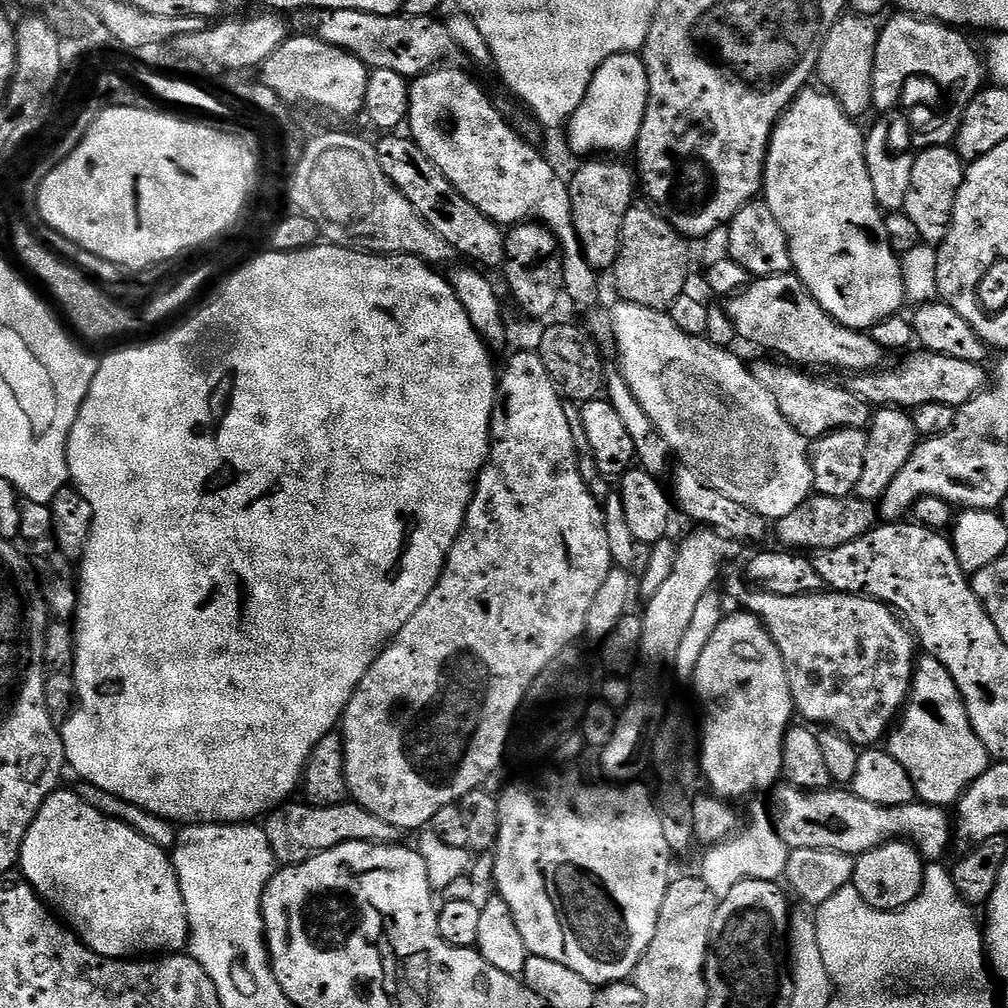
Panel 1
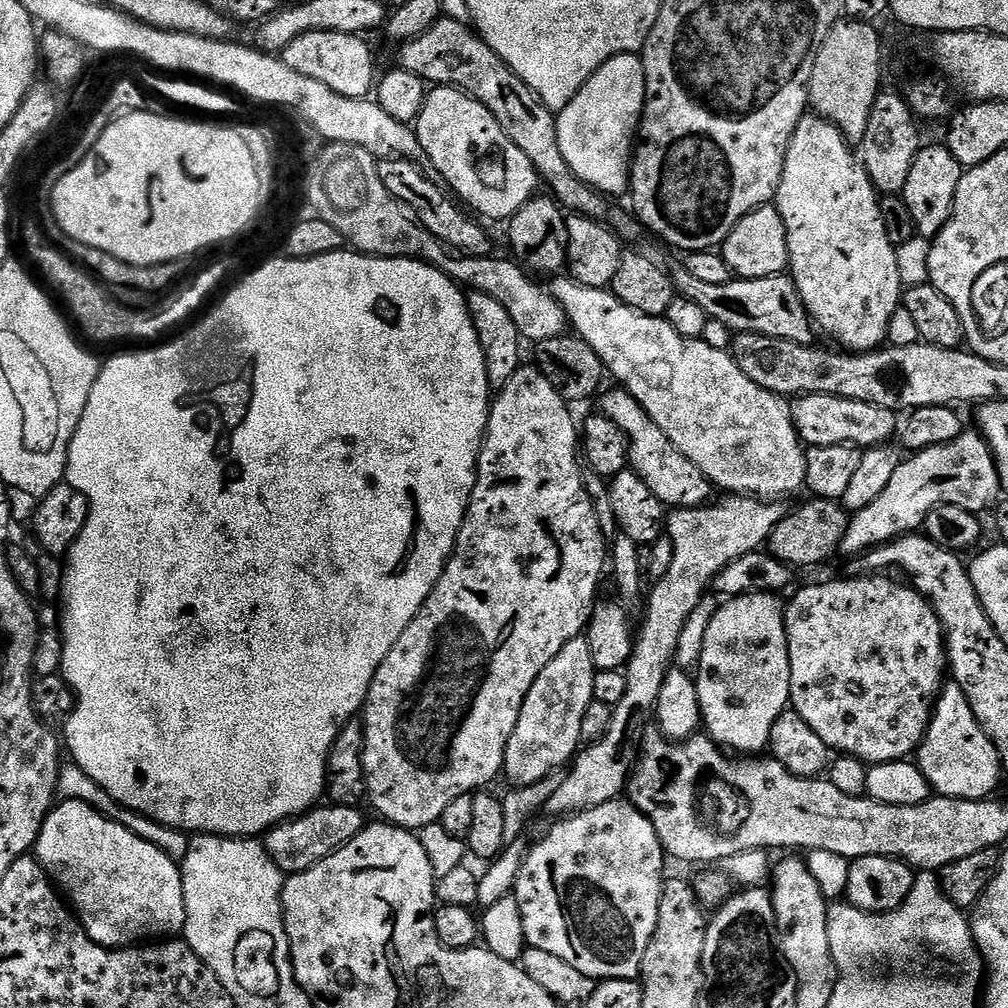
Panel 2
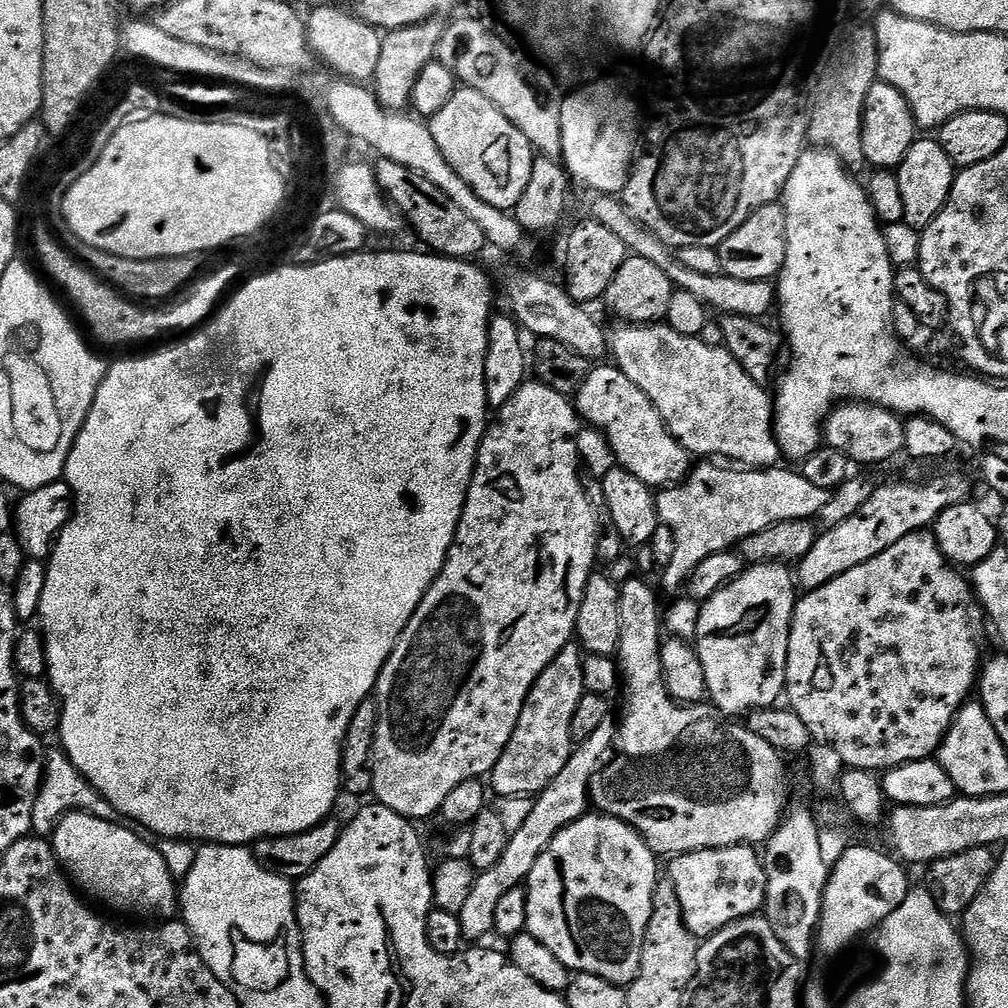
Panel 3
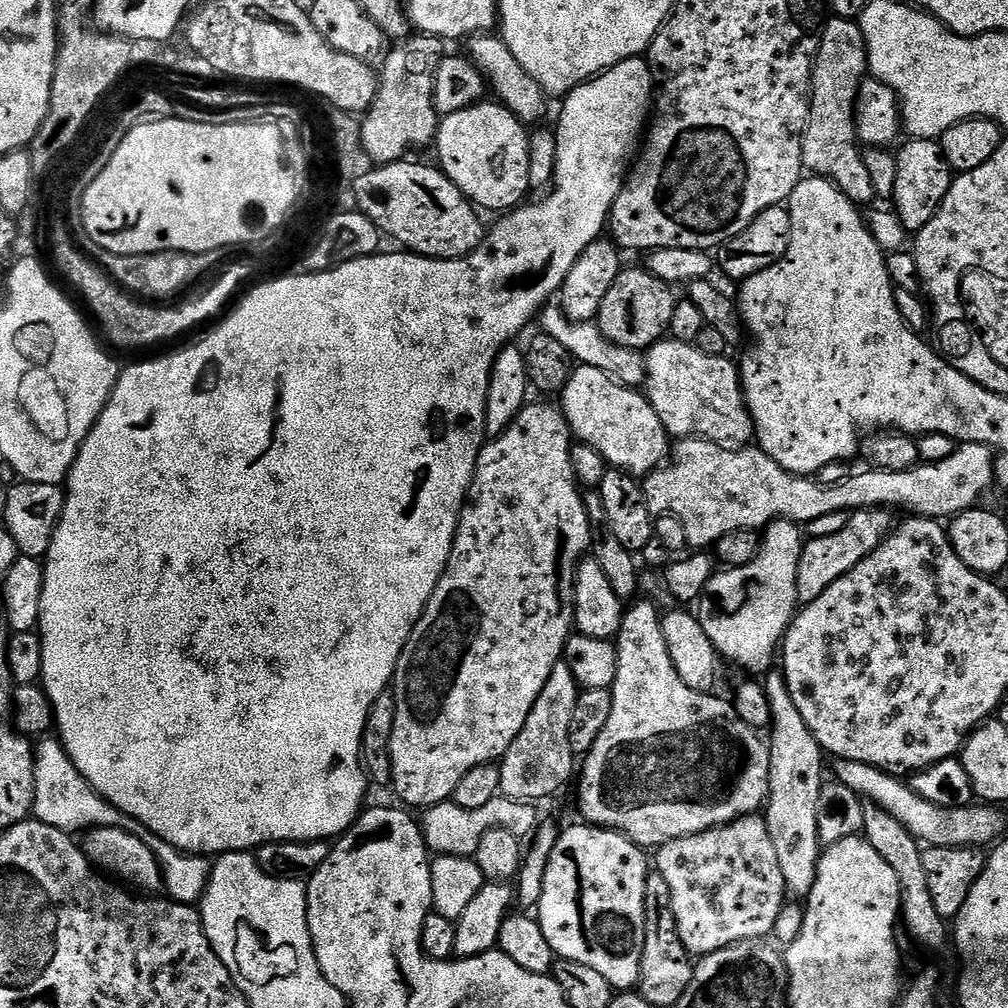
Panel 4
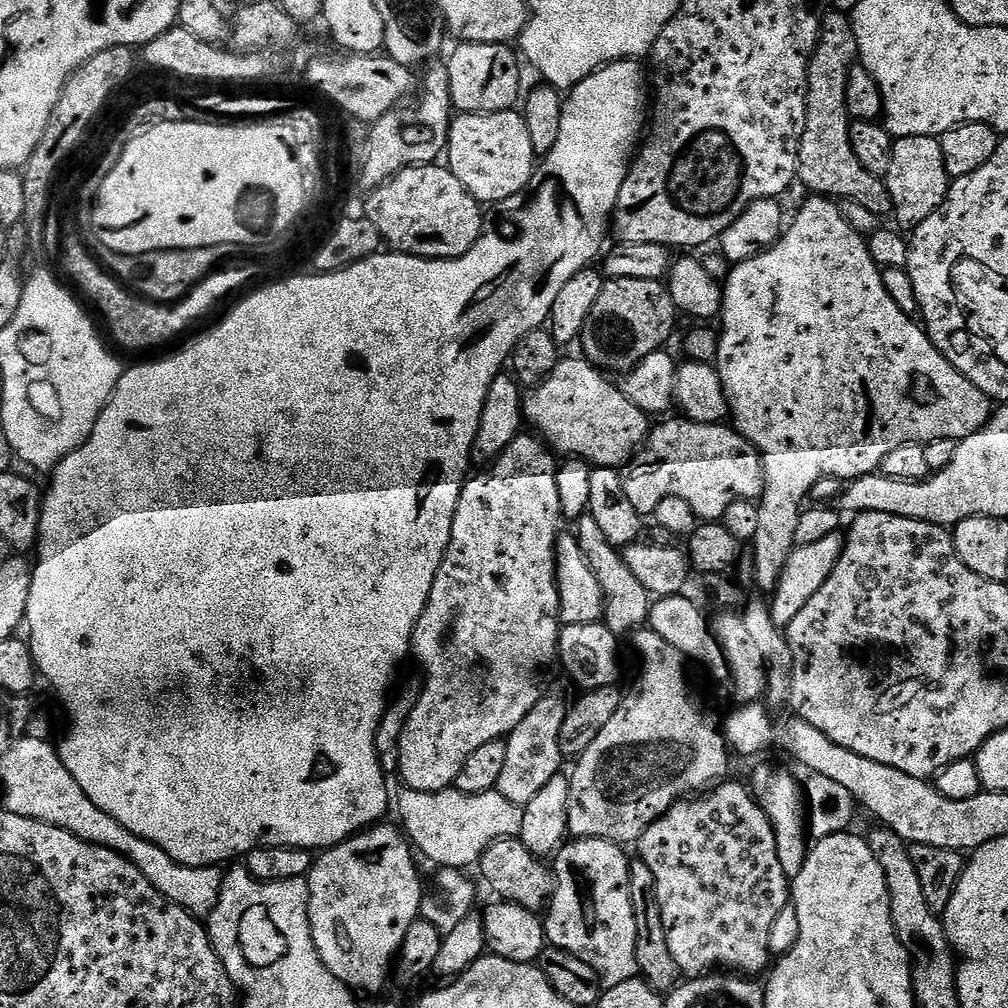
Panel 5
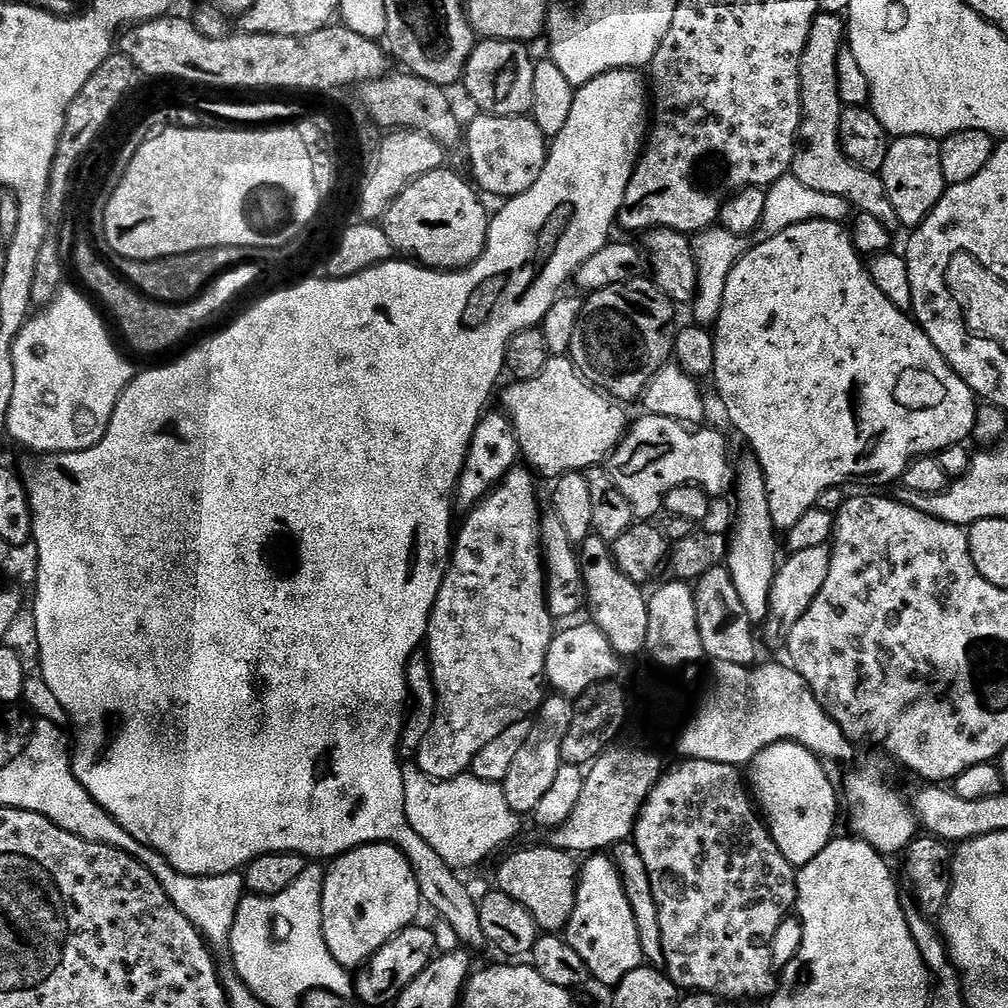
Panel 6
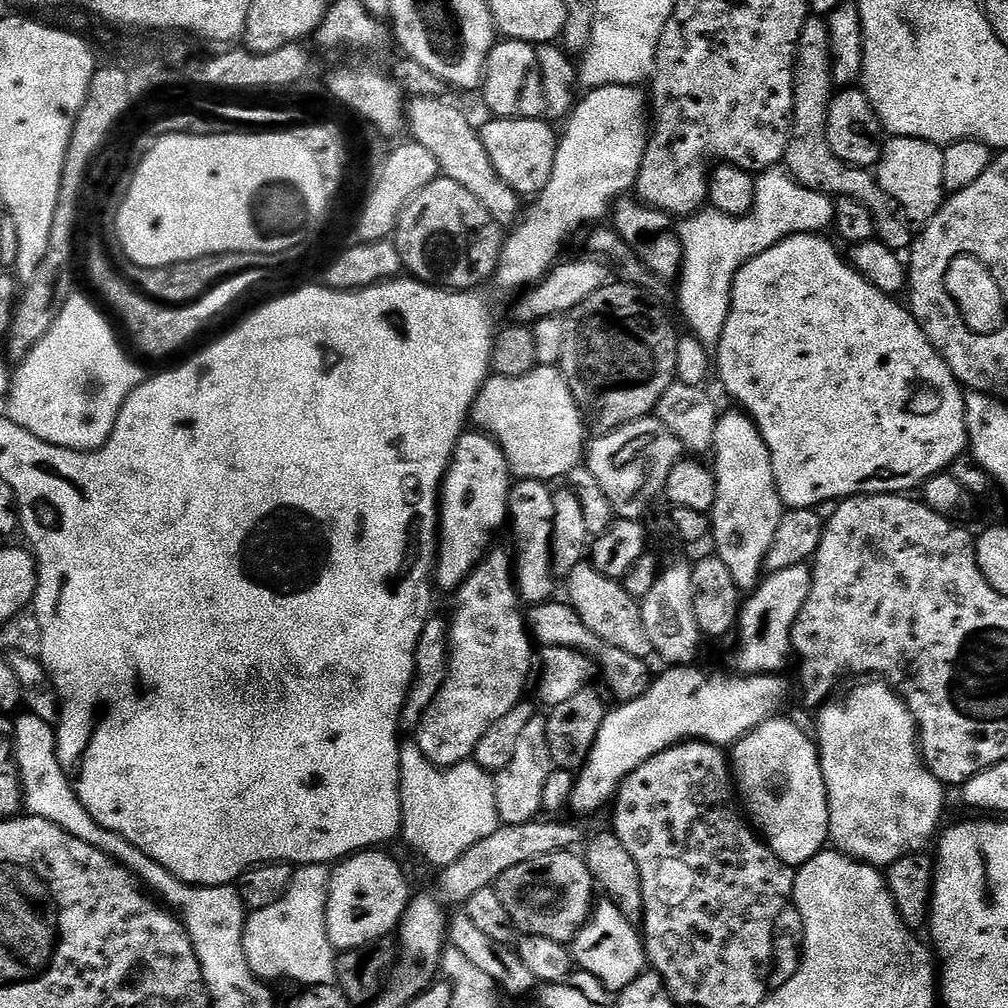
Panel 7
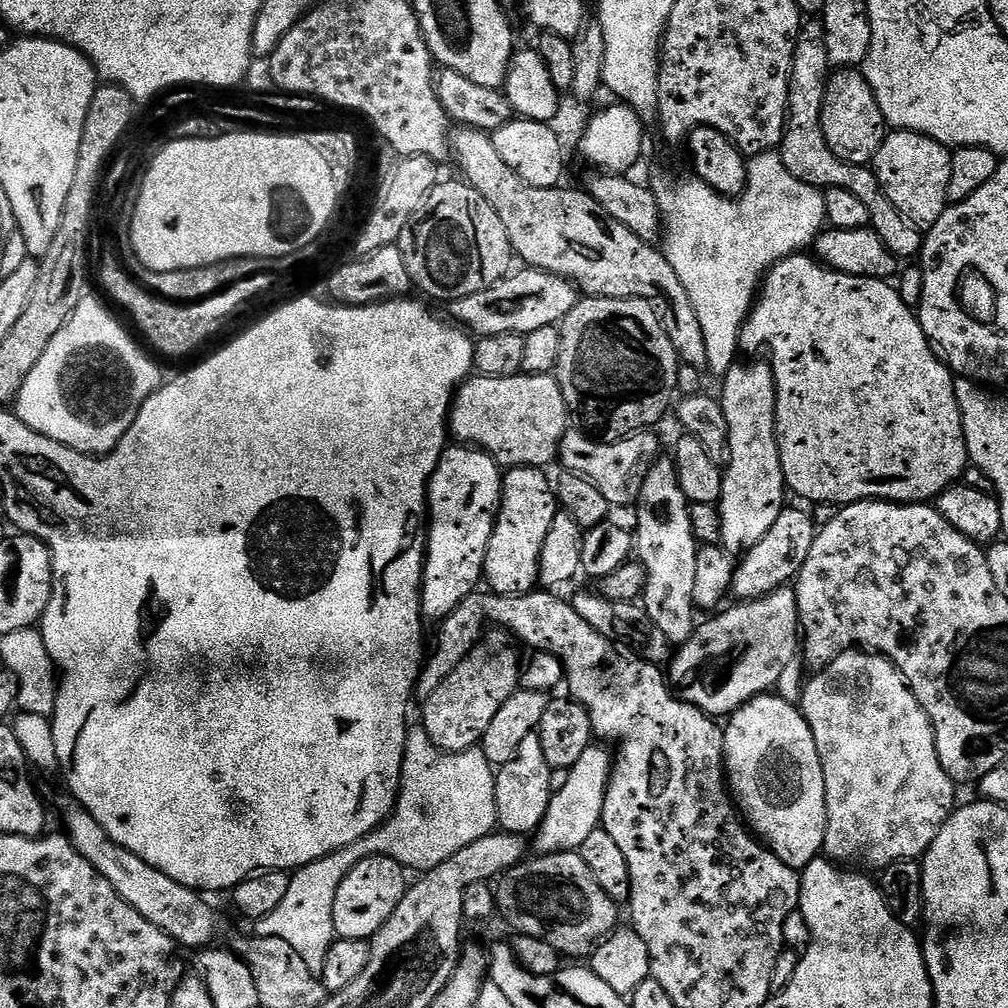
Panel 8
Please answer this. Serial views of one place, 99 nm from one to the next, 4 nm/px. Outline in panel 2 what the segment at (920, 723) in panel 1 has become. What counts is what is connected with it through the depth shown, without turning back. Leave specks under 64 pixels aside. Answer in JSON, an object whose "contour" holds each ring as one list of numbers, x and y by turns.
{"contour":[[955,682,941,687,934,700,932,721,924,735,924,740,914,753,914,762,926,774,933,793,937,796,949,796,955,800,987,800,1000,784,1002,765,1000,755,982,730,970,702]]}

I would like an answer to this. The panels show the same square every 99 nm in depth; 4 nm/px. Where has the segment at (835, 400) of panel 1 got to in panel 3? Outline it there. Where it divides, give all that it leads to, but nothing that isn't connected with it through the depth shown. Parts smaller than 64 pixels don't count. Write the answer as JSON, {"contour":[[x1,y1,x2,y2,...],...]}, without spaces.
{"contour":[[844,402,833,408,824,422,824,437,829,449,842,452,849,461,860,464,884,464,904,452,905,421,889,408,867,402]]}

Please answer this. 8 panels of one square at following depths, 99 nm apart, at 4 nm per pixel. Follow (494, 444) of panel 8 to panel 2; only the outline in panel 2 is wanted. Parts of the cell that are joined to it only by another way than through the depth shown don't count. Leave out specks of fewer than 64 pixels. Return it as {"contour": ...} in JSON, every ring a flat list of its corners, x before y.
{"contour":[[612,386,606,392,599,397,600,404,604,407,601,408,602,414,610,418,610,422,618,422,618,426,622,426,628,435,628,462,631,471,637,472,642,482,654,490,654,495,664,503,665,509,702,508,709,503,713,499,712,492,714,493,712,481,706,478,706,474,702,474,702,470,698,470,698,466,694,466,694,462,690,462,690,458,686,458,686,454,682,454,682,450,674,446,674,442,670,442,670,438,666,438,666,434,662,434,660,427,650,419,643,406,625,388]]}

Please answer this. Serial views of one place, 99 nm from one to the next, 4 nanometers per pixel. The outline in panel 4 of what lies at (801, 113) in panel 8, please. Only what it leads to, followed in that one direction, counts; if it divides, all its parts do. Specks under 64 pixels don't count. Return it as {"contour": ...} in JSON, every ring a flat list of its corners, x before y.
{"contour":[[852,18,829,19,820,33,820,49,812,64,812,95,808,101,808,125,802,142,802,162,805,173,828,180,857,206,871,205,877,199,874,182,866,170,864,152,856,139,856,98,861,82,868,75,868,51,859,23]]}

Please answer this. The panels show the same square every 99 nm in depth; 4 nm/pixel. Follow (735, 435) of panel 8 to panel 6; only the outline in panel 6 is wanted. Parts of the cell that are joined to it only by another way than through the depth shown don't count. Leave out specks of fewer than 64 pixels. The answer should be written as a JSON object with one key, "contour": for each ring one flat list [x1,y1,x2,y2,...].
{"contour":[[745,454,734,464,734,493,736,492,736,529,728,540,726,567,734,586,738,590,742,607,752,620,753,625,763,625,768,619,770,590,776,577,776,536,778,530,773,527,768,503,766,502,766,478,758,458]]}

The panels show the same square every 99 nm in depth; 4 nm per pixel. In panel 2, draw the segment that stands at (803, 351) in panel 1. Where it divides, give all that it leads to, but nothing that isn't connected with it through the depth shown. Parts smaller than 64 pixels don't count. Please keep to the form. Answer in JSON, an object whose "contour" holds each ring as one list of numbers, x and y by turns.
{"contour":[[687,267,671,269,670,275,675,291,681,296,690,298,690,302,698,302,710,320,722,322,733,332,750,332,766,334,770,338,778,338,786,342,815,345,818,337,812,316,800,297,800,291,791,275,771,276,770,278,750,278,742,280,733,278,718,286,711,282,701,282,694,278]]}

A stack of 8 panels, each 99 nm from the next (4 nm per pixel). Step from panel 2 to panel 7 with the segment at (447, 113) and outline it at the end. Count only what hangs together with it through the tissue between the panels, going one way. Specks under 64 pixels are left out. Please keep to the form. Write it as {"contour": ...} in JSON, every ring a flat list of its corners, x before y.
{"contour":[[492,118,485,128,479,129,482,142,486,146,486,154,490,154,490,162,494,170,521,197,535,197,550,182,550,174,556,161,558,132,555,132,547,119,513,120,511,118]]}

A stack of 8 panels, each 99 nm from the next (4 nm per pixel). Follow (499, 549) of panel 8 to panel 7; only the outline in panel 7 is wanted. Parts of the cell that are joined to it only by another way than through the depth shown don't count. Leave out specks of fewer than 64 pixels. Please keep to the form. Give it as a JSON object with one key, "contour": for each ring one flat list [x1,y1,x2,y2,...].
{"contour":[[517,479,508,493,510,528,516,535,514,575,516,591,528,606,549,603,556,592,558,577,552,570,552,527,554,526,554,492,543,480]]}

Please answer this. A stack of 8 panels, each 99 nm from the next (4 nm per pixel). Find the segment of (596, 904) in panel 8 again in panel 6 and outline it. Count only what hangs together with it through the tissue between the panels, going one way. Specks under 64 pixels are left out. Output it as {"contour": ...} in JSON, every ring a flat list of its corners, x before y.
{"contour":[[545,846,545,848,520,848,517,852,512,852,500,865,496,868,496,884,495,887,502,894,506,894,510,898,514,898,514,902,522,902,522,906,526,906,526,910,534,918,537,929,544,934,556,934,562,929,565,929,568,925,568,918,573,910,573,904,576,901,576,881,578,879,578,868,574,863,572,865,573,857,567,852,563,852,561,848,553,848,551,846]]}

